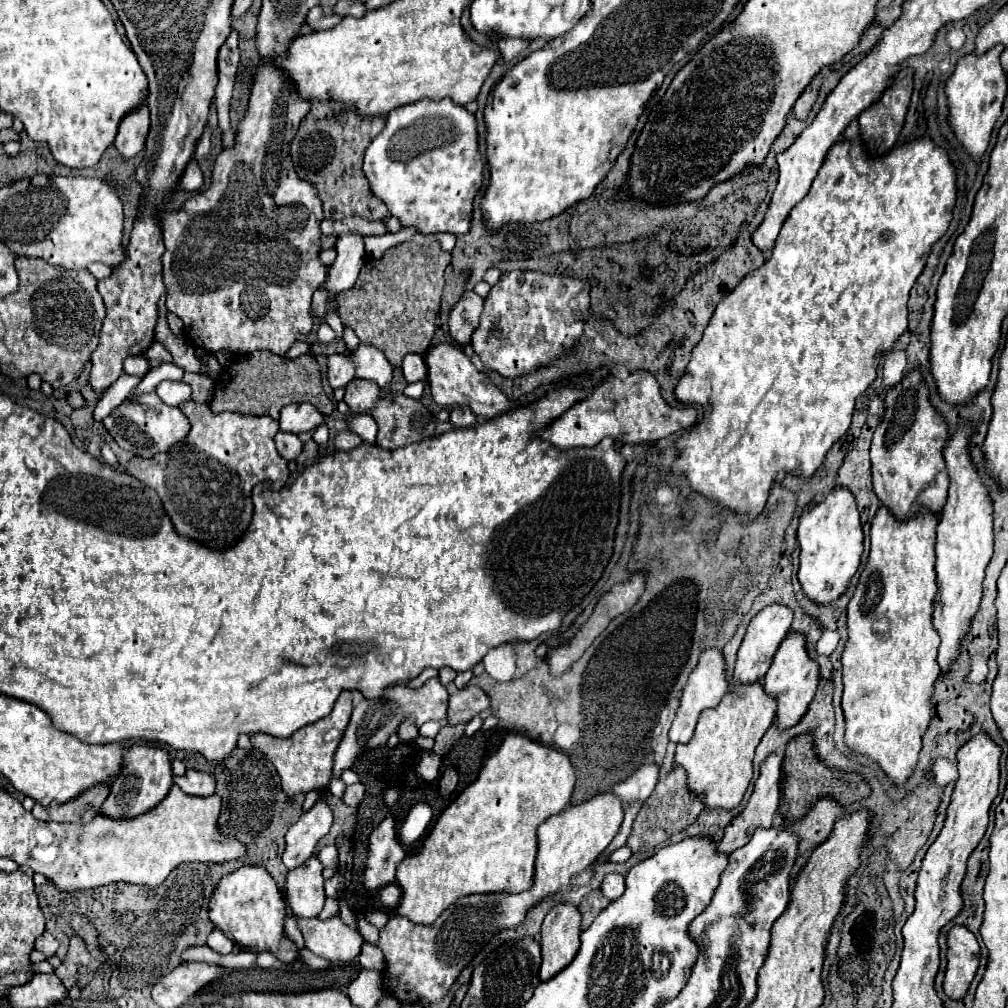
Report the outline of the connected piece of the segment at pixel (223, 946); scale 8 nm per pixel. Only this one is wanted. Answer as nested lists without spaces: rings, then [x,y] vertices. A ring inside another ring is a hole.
[[[214,929],[210,935],[208,935],[208,939],[206,939],[206,945],[210,947],[210,949],[214,949],[214,951],[218,951],[218,953],[230,953],[232,951],[232,941],[220,931],[220,929]]]

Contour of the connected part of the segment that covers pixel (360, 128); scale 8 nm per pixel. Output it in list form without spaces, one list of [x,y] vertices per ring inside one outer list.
[[[314,103],[308,115],[302,119],[290,145],[290,157],[296,173],[316,187],[324,207],[324,219],[360,215],[368,221],[384,221],[388,217],[388,209],[376,195],[372,195],[362,173],[364,151],[382,131],[382,127],[384,119],[360,119],[358,115],[352,115],[352,111],[332,119],[332,115],[328,115],[328,107],[320,107],[320,103]]]

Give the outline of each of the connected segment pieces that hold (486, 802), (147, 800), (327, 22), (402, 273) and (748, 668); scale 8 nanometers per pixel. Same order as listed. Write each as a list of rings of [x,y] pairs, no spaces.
[[[508,733],[504,737],[504,741],[500,743],[500,747],[490,753],[488,757],[484,757],[482,761],[482,769],[480,769],[480,775],[474,783],[470,783],[446,809],[444,813],[438,817],[436,825],[432,827],[432,831],[428,833],[426,841],[422,843],[422,847],[418,847],[416,851],[410,851],[406,855],[406,859],[398,865],[398,871],[396,871],[396,883],[400,885],[402,889],[402,901],[398,905],[398,913],[408,917],[412,923],[418,923],[418,925],[428,925],[432,923],[444,909],[448,909],[452,903],[456,903],[456,899],[464,897],[464,895],[472,895],[472,893],[490,893],[490,891],[524,891],[532,885],[532,873],[534,873],[534,857],[536,857],[536,829],[546,821],[546,817],[552,817],[560,811],[564,811],[564,807],[570,803],[570,795],[572,795],[572,789],[574,789],[574,783],[576,783],[576,775],[574,775],[574,767],[570,763],[570,759],[554,749],[554,747],[546,747],[546,745],[540,745],[540,743],[532,743],[532,739],[524,737],[524,735],[518,735],[518,733]]]
[[[132,745],[124,753],[124,763],[122,771],[114,779],[110,787],[110,795],[104,801],[104,815],[114,817],[114,819],[124,819],[124,817],[136,817],[140,813],[150,811],[156,807],[166,795],[172,785],[172,767],[170,767],[170,755],[168,751],[160,747],[148,747],[148,745]]]
[[[314,7],[314,9],[308,11],[304,25],[310,27],[312,31],[320,31],[320,29],[334,27],[340,19],[342,19],[342,17],[336,17],[336,15],[324,15],[324,13],[320,11],[320,7]]]
[[[416,235],[408,243],[390,247],[380,259],[368,257],[354,287],[332,299],[334,311],[342,325],[358,335],[360,343],[384,351],[388,361],[400,367],[406,353],[420,353],[420,343],[428,343],[430,347],[448,263],[450,253],[444,253],[434,237]]]
[[[780,605],[766,607],[750,621],[746,637],[738,649],[738,661],[736,661],[736,669],[734,669],[736,683],[752,685],[752,683],[764,679],[766,671],[770,669],[770,663],[772,663],[772,657],[774,657],[778,645],[786,639],[788,631],[790,631],[790,623],[792,623],[792,611],[788,607],[780,607]]]

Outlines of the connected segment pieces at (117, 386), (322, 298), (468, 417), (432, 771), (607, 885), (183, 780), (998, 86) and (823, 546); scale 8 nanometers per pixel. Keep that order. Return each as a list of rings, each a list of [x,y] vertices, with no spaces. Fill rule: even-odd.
[[[122,375],[104,395],[102,399],[98,401],[96,409],[94,409],[94,415],[92,415],[92,421],[94,423],[102,423],[104,417],[108,413],[112,413],[128,395],[128,391],[132,391],[132,387],[136,387],[136,383],[140,383],[140,377],[132,377],[132,375]]]
[[[320,285],[320,287],[314,291],[314,297],[312,297],[312,313],[314,313],[320,321],[326,321],[328,311],[330,311],[328,291],[326,291],[324,285]]]
[[[460,407],[450,411],[450,423],[454,427],[470,427],[472,423],[476,423],[476,417],[470,411],[464,411],[464,407]]]
[[[424,751],[418,757],[416,763],[416,773],[424,779],[424,781],[434,781],[438,777],[438,769],[440,769],[440,757],[432,751]]]
[[[618,873],[606,875],[600,885],[600,893],[610,901],[618,899],[624,893],[624,875],[618,875]]]
[[[188,769],[184,775],[174,777],[174,783],[188,795],[198,795],[198,797],[208,797],[214,793],[214,779],[208,773],[202,773],[198,769]]]
[[[998,45],[996,49],[990,49],[982,57],[976,57],[974,53],[962,57],[952,73],[952,77],[946,81],[946,97],[948,97],[948,125],[952,127],[954,137],[962,143],[966,153],[980,163],[994,123],[998,121],[1002,113],[1002,103],[1006,95],[1006,73],[1000,65],[1000,51],[1002,47]]]
[[[836,487],[826,495],[810,501],[798,523],[800,569],[798,581],[802,593],[816,605],[830,605],[848,591],[850,579],[856,573],[862,557],[862,525],[854,495],[848,489]]]

